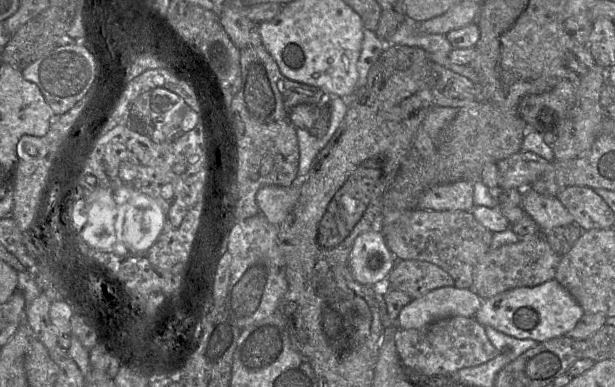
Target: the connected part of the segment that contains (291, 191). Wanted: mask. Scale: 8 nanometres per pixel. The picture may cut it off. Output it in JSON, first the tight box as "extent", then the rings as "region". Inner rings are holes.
{"extent":[256,180,301,225],"region":[[[300,180],[289,187],[264,186],[256,194],[260,213],[272,224],[280,225],[296,206],[301,194]]]}

